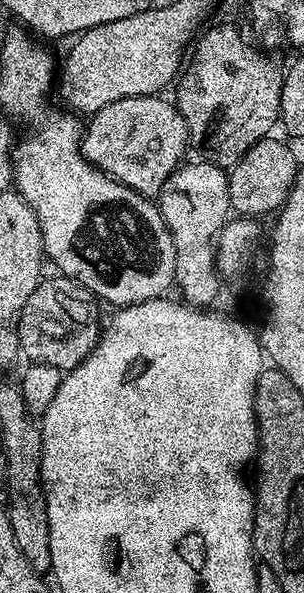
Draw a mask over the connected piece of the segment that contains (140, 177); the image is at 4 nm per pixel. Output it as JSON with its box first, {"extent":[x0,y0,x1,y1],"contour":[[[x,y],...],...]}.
{"extent":[81,95,189,197],"contour":[[[142,95],[141,97],[125,97],[121,101],[113,101],[113,105],[105,105],[96,115],[86,120],[85,130],[81,135],[81,146],[84,157],[109,177],[129,185],[137,193],[148,197],[158,196],[167,178],[184,162],[186,151],[189,151],[187,122],[183,114],[170,98],[159,95]]]}

